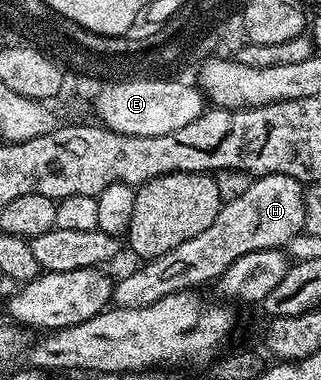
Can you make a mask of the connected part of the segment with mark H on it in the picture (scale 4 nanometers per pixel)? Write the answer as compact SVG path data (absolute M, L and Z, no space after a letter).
M274 174L253 179L250 190L242 198L227 201L221 207L218 218L202 230L190 242L174 246L170 254L141 263L141 268L125 274L112 285L111 303L117 308L141 308L150 306L175 292L199 289L199 284L211 285L242 254L254 254L254 250L283 249L300 232L304 231L304 189L299 180L286 174Z

